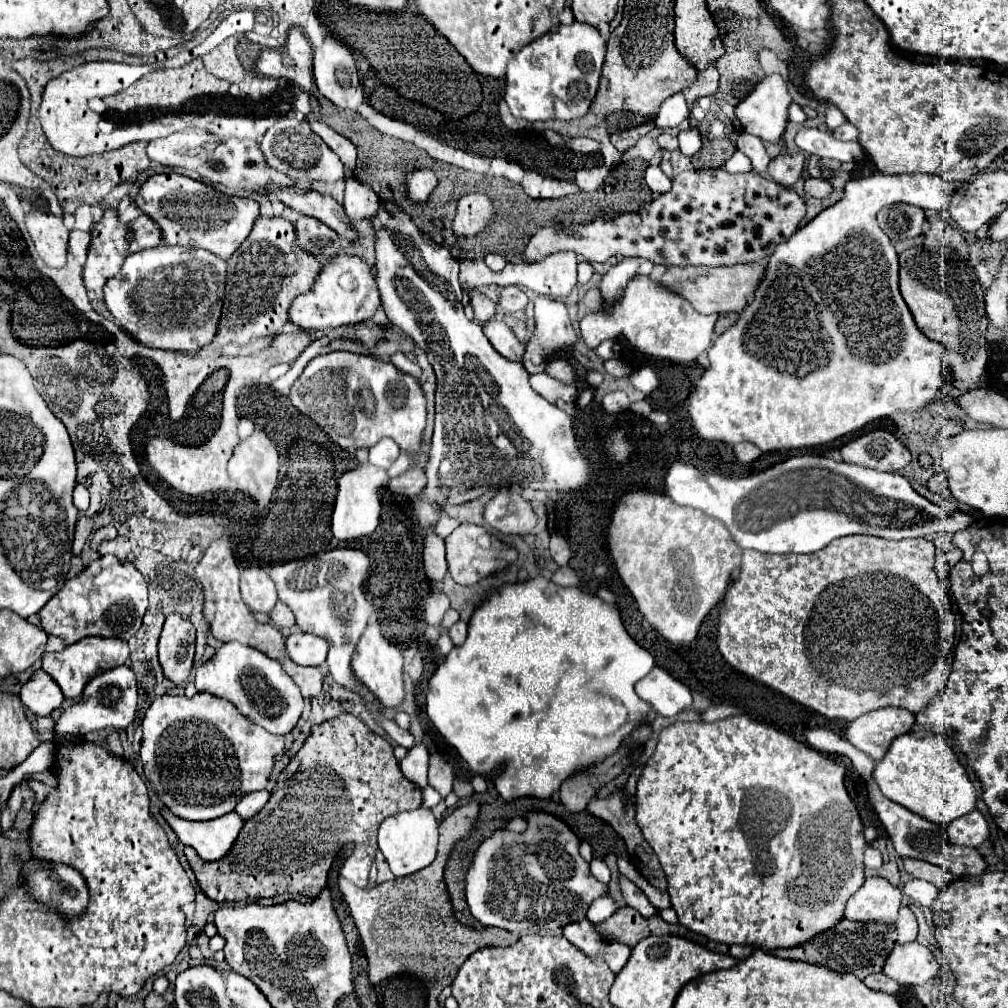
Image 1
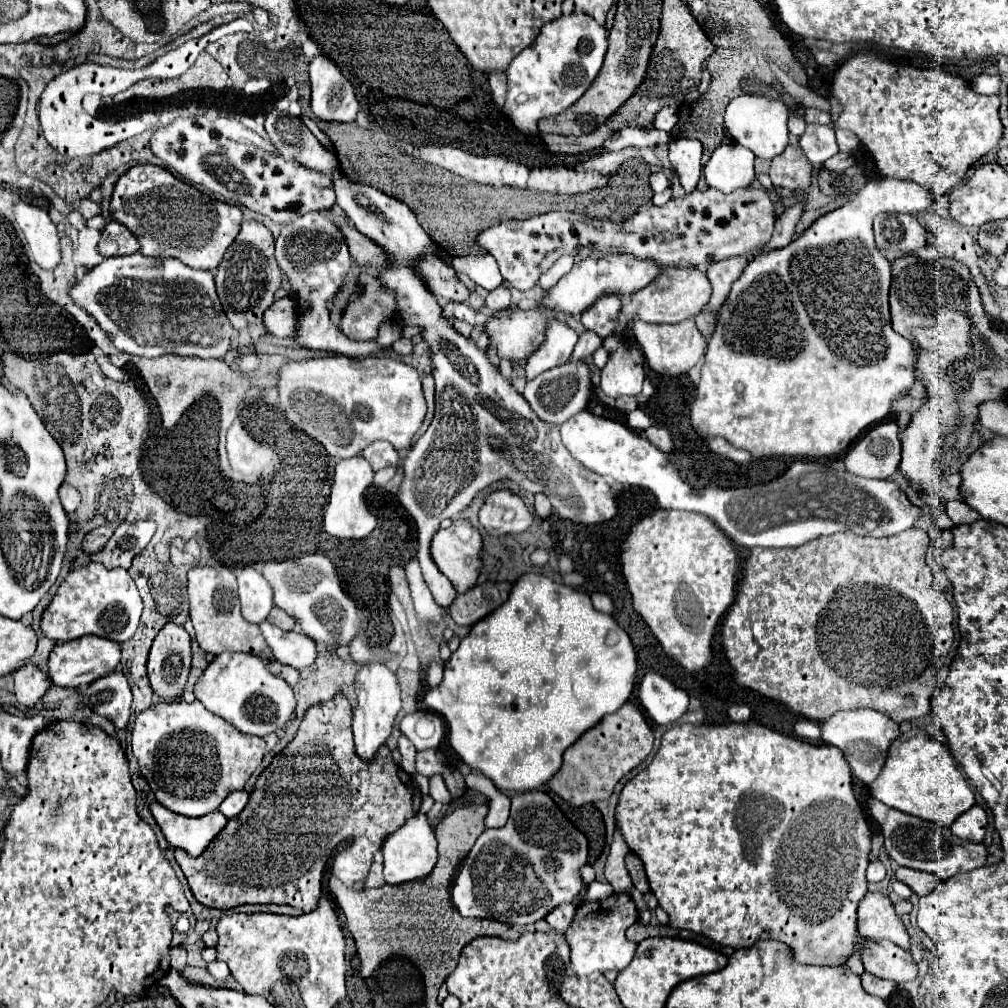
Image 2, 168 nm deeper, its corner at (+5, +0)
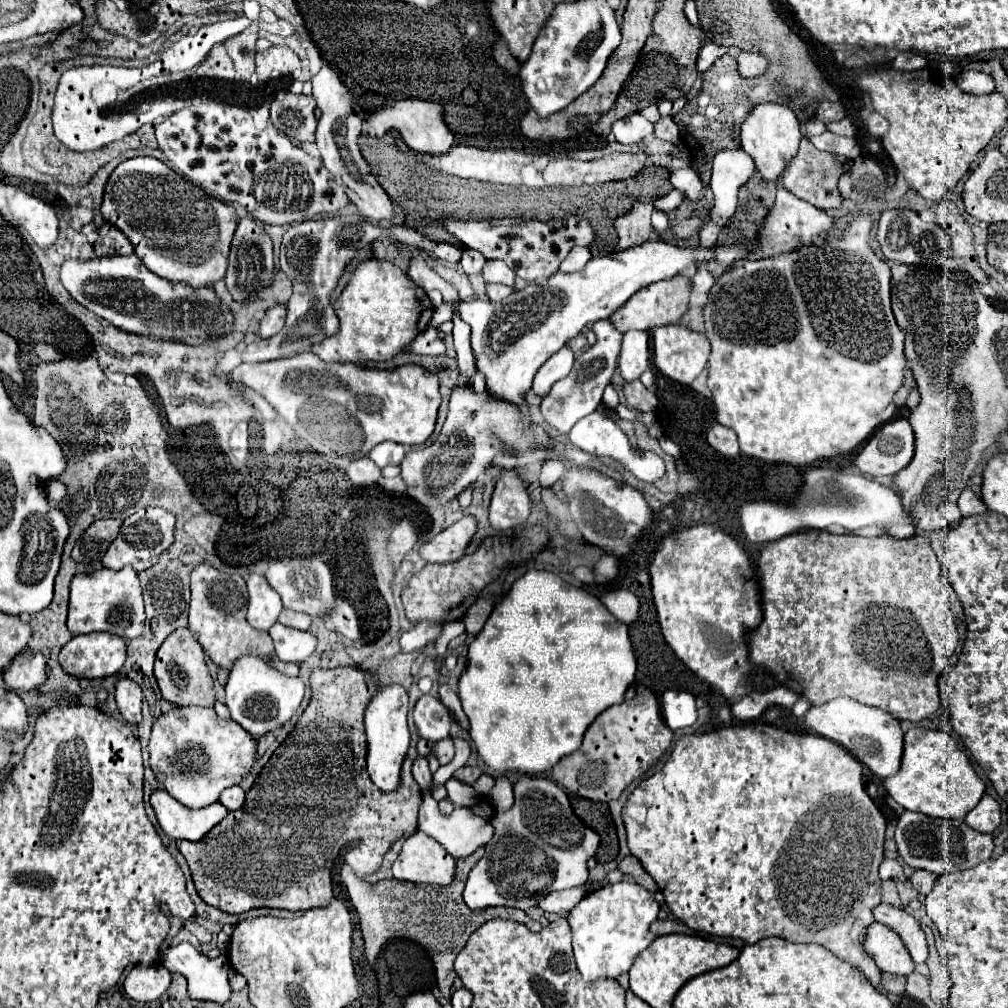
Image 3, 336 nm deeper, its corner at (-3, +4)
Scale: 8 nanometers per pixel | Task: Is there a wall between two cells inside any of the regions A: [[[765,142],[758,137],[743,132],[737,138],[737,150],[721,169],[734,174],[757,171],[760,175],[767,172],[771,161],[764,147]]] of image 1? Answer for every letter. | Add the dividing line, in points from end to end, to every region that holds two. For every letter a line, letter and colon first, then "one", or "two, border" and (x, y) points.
A: two, border (737, 150), (739, 149), (749, 159), (753, 170)

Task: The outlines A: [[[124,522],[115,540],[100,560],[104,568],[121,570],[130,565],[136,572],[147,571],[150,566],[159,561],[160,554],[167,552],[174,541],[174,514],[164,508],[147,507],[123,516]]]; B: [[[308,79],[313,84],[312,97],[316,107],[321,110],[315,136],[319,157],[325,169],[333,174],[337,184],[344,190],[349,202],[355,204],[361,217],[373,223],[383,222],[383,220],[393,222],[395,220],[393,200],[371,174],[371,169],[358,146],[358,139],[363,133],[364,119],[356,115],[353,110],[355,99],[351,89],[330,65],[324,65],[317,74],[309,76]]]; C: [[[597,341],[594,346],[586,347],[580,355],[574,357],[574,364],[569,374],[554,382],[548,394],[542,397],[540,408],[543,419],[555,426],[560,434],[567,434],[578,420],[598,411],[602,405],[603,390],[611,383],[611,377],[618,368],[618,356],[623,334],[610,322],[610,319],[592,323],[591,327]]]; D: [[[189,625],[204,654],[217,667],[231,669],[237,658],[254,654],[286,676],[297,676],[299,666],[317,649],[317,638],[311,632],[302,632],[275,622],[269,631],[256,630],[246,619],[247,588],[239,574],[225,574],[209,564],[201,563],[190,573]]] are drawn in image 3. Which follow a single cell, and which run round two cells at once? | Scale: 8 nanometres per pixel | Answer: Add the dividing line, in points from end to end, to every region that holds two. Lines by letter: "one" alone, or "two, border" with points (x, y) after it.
A: one
B: one
C: one
D: two, border (268, 631), (267, 633), (273, 644), (275, 654), (283, 661), (292, 661), (296, 664)

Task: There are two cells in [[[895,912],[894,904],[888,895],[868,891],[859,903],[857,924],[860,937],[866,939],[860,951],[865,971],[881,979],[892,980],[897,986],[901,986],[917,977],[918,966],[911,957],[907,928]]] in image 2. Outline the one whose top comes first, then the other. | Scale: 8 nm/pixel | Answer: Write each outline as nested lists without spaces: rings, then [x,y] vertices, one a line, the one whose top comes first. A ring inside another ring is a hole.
[[[867,892],[858,907],[858,931],[865,939],[887,939],[896,946],[910,951],[908,931],[895,913],[894,904],[888,895]]]
[[[866,939],[860,958],[865,971],[881,979],[892,980],[897,986],[917,977],[918,966],[908,950],[882,939]]]

